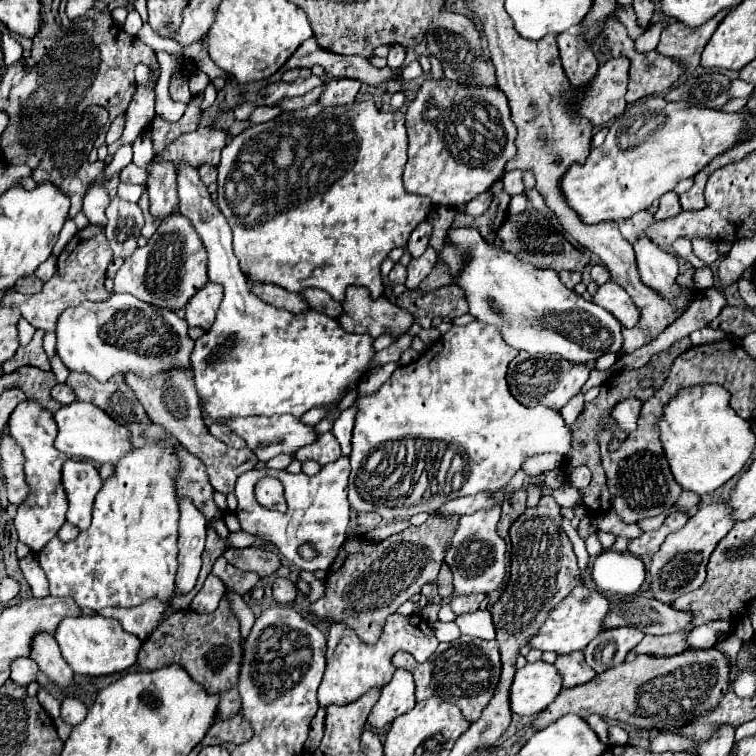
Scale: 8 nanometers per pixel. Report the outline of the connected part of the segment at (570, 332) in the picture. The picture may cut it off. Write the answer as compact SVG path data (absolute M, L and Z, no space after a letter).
M449 228L449 240L457 244L459 250L469 254L469 260L457 278L457 284L465 290L467 302L469 302L469 314L473 314L477 320L485 324L493 324L499 328L503 340L515 348L525 350L531 356L535 354L559 354L563 360L571 364L589 364L595 362L599 356L607 352L621 352L623 336L621 336L621 324L617 324L615 316L611 312L605 312L605 308L591 304L589 300L583 300L573 290L565 288L559 280L557 272L553 270L537 270L531 264L523 264L509 252L501 252L495 248L495 244L489 244L483 240L473 228Z

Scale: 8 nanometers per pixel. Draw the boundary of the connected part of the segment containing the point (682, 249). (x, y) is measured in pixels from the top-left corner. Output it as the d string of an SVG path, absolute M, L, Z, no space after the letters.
M681 238L679 242L675 240L673 242L673 252L677 252L677 256L681 256L681 258L685 258L693 268L705 268L707 264L705 262L701 262L695 254L693 254L693 248L691 248L691 242L687 240L687 238Z

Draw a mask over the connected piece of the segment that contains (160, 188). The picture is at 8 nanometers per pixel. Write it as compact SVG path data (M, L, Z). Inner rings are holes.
M151 160L147 166L147 194L151 200L151 212L157 218L167 218L177 212L179 196L177 196L177 172L171 162Z

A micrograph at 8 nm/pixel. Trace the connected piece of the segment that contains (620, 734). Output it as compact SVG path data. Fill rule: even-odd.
M609 726L609 744L611 746L625 746L627 744L627 732L621 726Z

